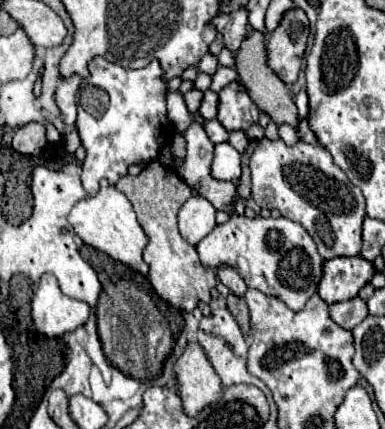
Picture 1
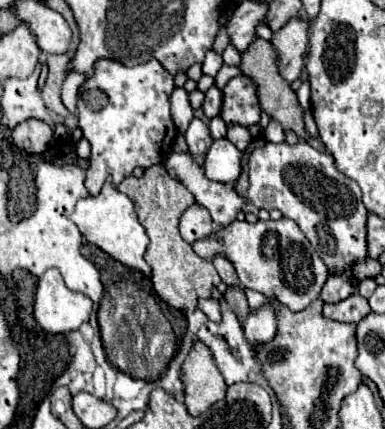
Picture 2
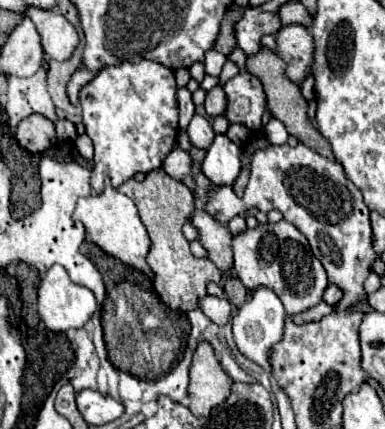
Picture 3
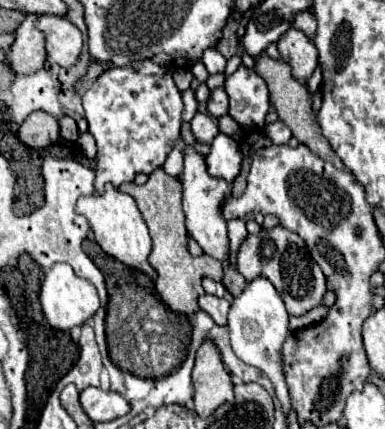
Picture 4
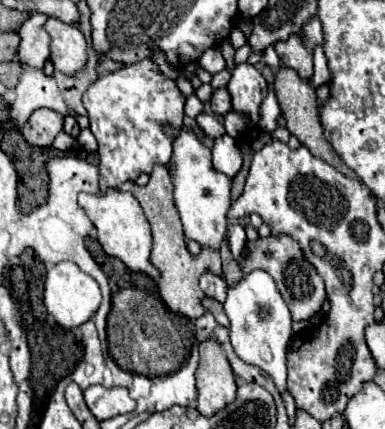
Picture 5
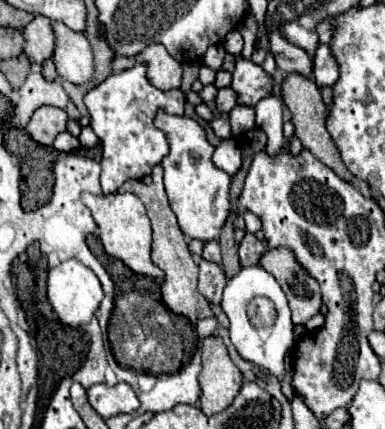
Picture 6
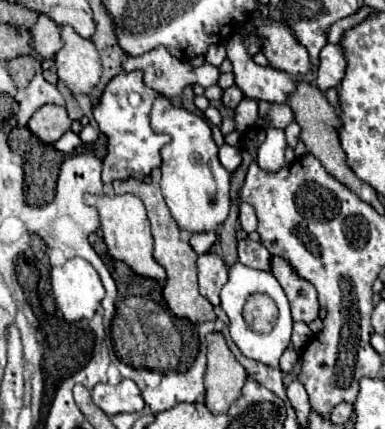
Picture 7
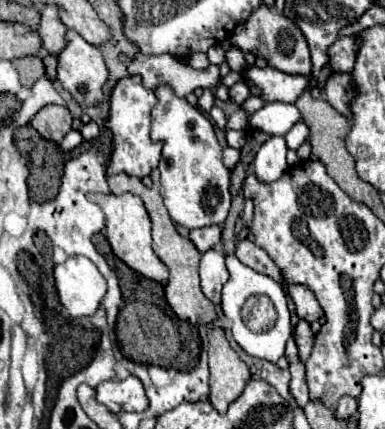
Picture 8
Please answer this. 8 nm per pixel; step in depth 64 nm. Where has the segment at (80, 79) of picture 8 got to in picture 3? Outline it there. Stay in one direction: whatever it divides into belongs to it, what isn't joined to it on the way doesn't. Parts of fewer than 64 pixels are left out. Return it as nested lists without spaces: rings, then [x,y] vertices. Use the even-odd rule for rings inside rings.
[[[26,8],[24,12],[36,26],[42,38],[44,52],[54,60],[66,60],[72,56],[72,50],[78,44],[78,32],[74,26],[54,10],[42,8]]]

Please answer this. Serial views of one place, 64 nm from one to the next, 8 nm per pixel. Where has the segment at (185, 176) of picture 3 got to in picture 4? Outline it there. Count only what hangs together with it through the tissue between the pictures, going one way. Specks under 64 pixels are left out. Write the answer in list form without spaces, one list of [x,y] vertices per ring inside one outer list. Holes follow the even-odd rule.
[[[178,144],[178,146],[168,154],[168,158],[166,158],[164,166],[162,166],[170,176],[180,176],[180,172],[184,170],[184,154],[182,154],[180,148],[182,148],[182,146]]]

